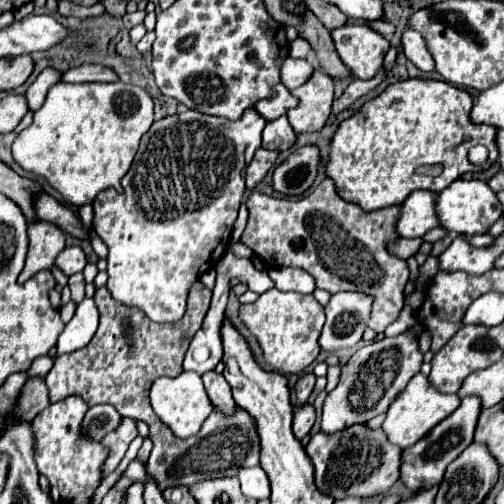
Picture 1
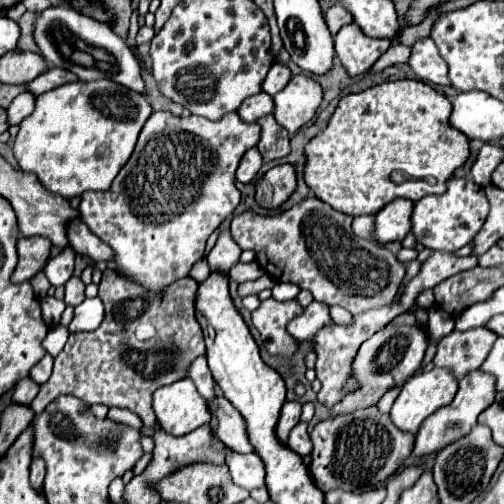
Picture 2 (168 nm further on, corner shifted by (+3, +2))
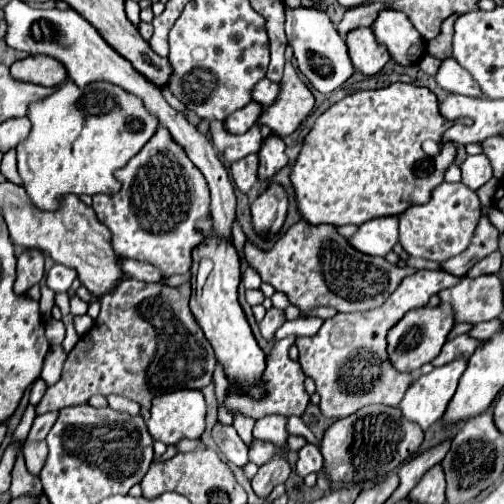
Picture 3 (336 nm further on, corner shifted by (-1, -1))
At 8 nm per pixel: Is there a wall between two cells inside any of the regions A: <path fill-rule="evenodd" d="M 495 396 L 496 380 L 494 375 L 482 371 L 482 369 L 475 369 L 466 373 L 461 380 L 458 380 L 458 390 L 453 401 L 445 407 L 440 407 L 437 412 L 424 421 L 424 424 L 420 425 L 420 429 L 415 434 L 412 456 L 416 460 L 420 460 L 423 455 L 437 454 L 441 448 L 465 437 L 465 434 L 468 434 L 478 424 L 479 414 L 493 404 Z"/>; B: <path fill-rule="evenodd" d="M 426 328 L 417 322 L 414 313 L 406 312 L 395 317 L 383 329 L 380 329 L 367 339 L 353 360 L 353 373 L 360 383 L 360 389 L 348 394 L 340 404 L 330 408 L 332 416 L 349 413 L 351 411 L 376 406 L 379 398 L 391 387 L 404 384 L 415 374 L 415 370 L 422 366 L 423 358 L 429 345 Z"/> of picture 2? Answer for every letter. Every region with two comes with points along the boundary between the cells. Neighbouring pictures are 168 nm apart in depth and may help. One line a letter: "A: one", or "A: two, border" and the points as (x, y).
A: one
B: one

